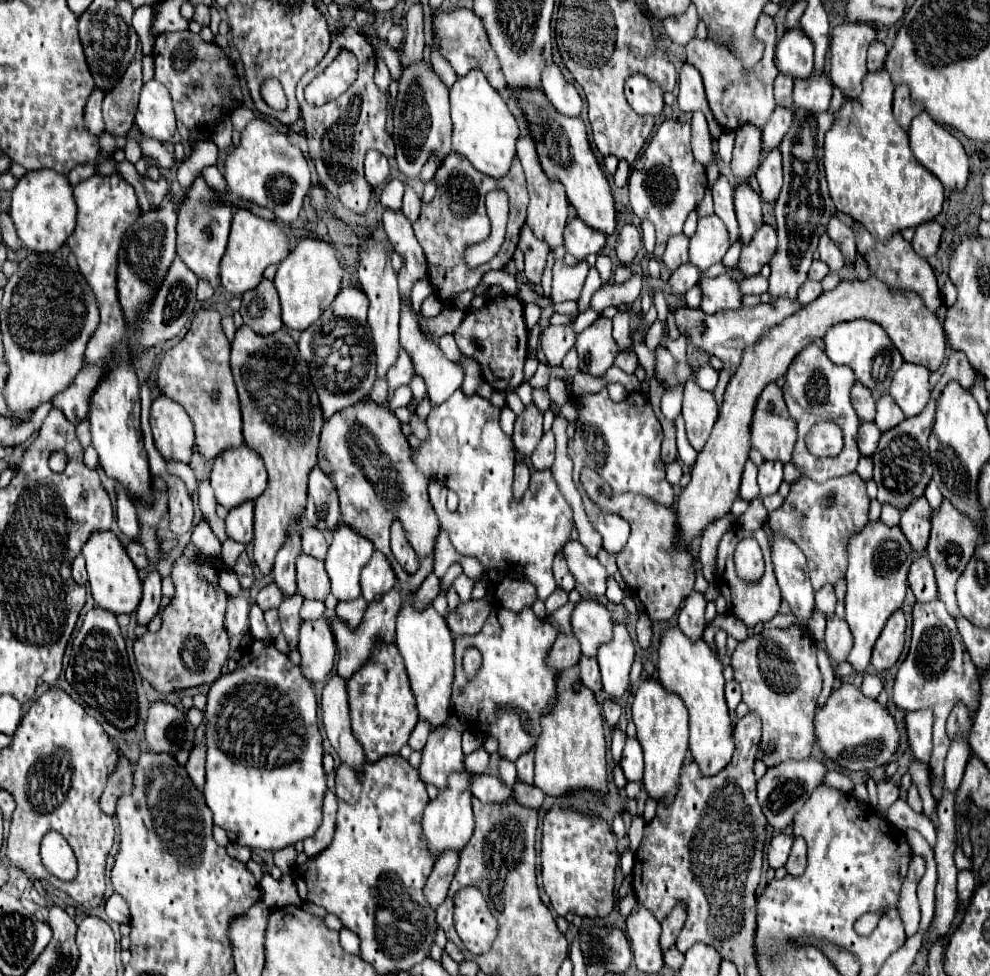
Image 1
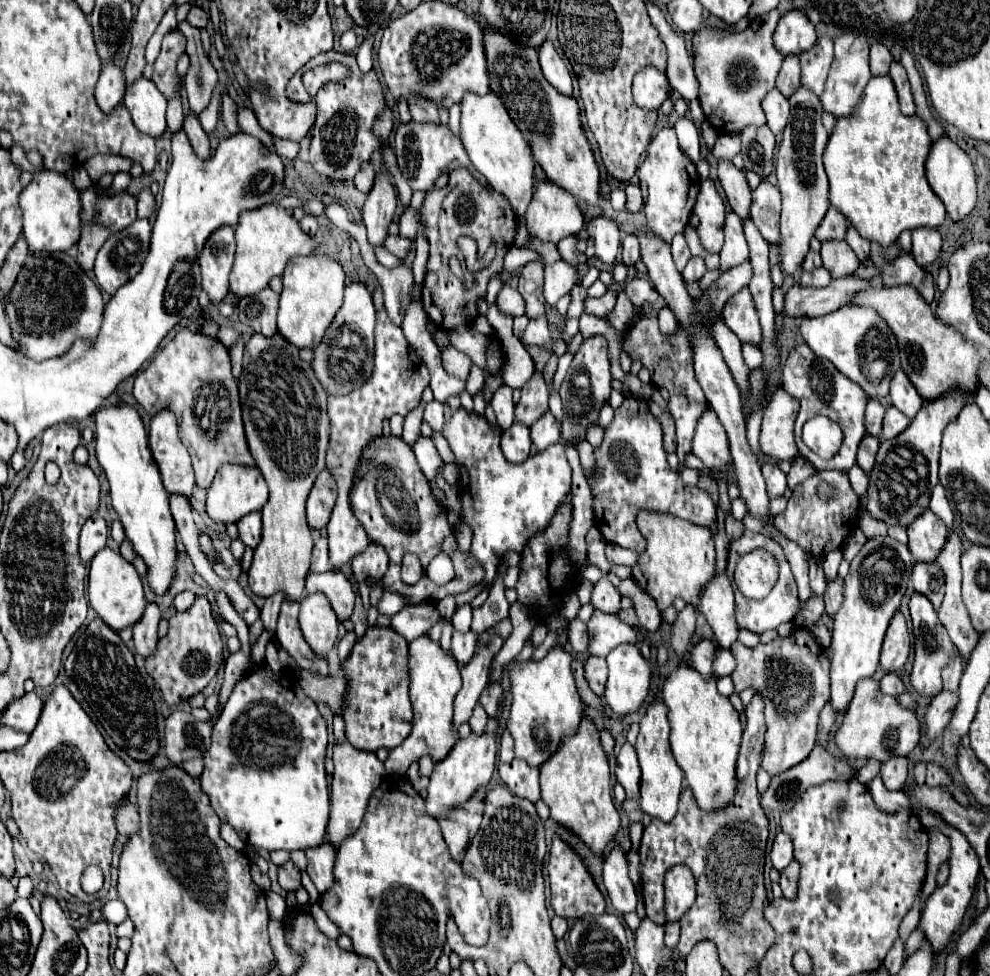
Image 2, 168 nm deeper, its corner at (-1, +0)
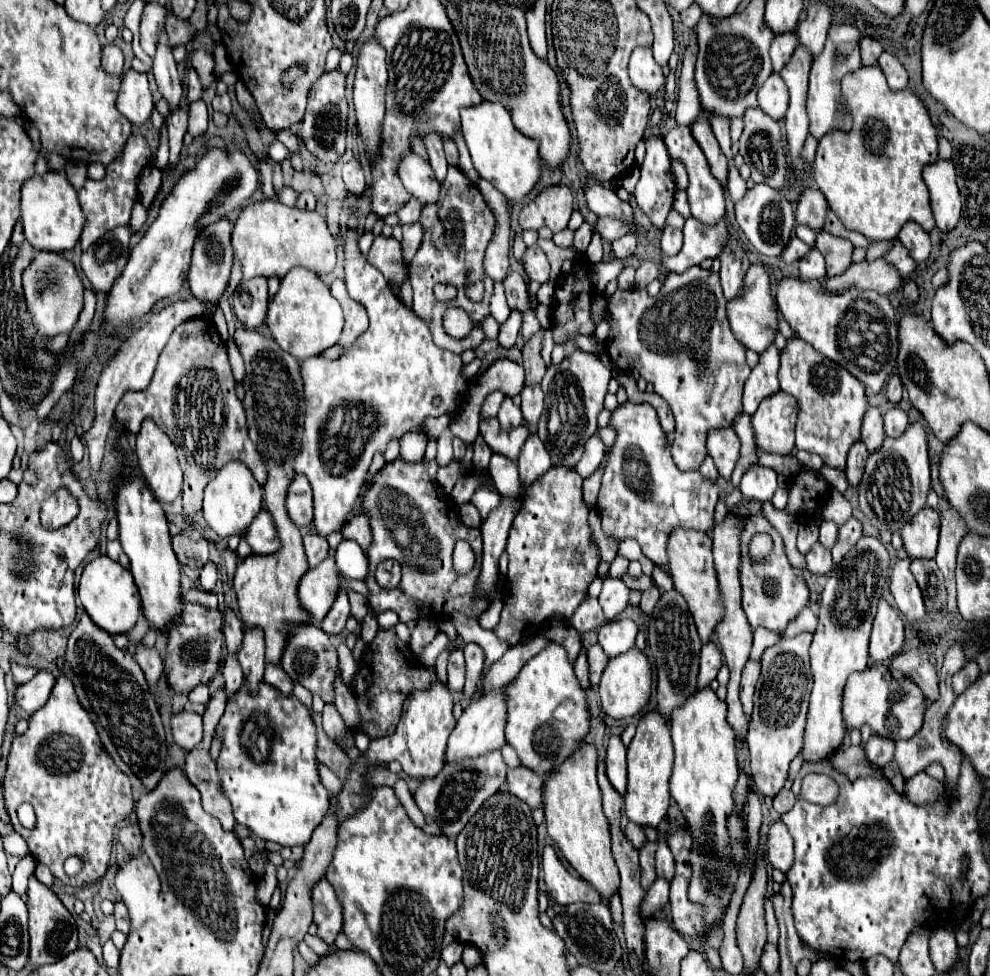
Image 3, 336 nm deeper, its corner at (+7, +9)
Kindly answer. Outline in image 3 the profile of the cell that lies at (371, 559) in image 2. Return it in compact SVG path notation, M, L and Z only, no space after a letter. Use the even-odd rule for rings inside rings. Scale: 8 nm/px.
M357 514L355 518L351 518L351 524L347 524L347 528L343 528L341 534L345 540L355 540L363 550L367 550L373 542L369 520L365 514Z

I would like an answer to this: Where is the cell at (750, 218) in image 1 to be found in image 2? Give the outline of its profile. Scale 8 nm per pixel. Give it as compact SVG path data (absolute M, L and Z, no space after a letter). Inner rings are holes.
M719 159L719 181L727 195L729 207L739 217L745 219L749 215L749 205L751 205L751 189L747 185L745 173L741 169L737 169L731 161Z

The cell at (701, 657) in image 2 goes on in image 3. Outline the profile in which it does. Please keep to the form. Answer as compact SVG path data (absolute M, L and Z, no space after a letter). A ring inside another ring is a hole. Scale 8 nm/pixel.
M705 642L703 648L701 648L701 662L699 662L697 684L701 684L701 688L709 686L709 682L715 680L721 664L723 664L723 660L721 660L721 652L717 650L717 646L713 642Z

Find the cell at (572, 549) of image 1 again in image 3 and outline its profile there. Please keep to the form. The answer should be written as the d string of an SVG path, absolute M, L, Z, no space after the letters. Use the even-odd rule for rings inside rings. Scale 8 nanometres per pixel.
M615 578L615 580L603 582L603 590L599 594L599 604L601 604L607 620L613 620L615 616L619 616L625 610L627 602L629 602L629 588L623 584L623 580Z

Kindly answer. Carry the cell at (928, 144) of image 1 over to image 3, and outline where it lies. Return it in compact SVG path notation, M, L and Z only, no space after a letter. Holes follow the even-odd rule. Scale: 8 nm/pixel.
M937 158L923 168L923 180L931 194L931 208L941 232L953 230L963 214L963 198L957 188L957 172L953 160Z

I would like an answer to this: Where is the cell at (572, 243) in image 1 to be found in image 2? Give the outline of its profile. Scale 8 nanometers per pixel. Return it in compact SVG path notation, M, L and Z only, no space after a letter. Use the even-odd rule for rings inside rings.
M597 217L587 223L587 231L595 243L595 255L611 265L619 253L619 227L611 219Z

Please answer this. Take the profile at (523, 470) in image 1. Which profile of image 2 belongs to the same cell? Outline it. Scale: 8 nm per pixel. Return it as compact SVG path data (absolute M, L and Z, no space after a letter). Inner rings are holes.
M515 421L511 429L505 429L501 433L501 451L507 461L511 463L523 463L531 455L531 437L529 427Z

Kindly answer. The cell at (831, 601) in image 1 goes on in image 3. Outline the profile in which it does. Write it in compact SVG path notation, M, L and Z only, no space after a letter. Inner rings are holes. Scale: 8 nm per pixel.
M823 520L821 526L819 526L819 544L823 548L831 550L833 544L835 544L835 540L837 540L837 526L835 526L835 522Z

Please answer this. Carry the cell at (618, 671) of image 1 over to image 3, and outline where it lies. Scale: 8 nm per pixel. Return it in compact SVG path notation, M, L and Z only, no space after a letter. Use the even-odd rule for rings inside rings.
M631 648L625 654L609 658L599 684L599 698L607 716L615 720L635 716L647 704L649 694L651 694L651 666L643 652L639 652L637 648Z

